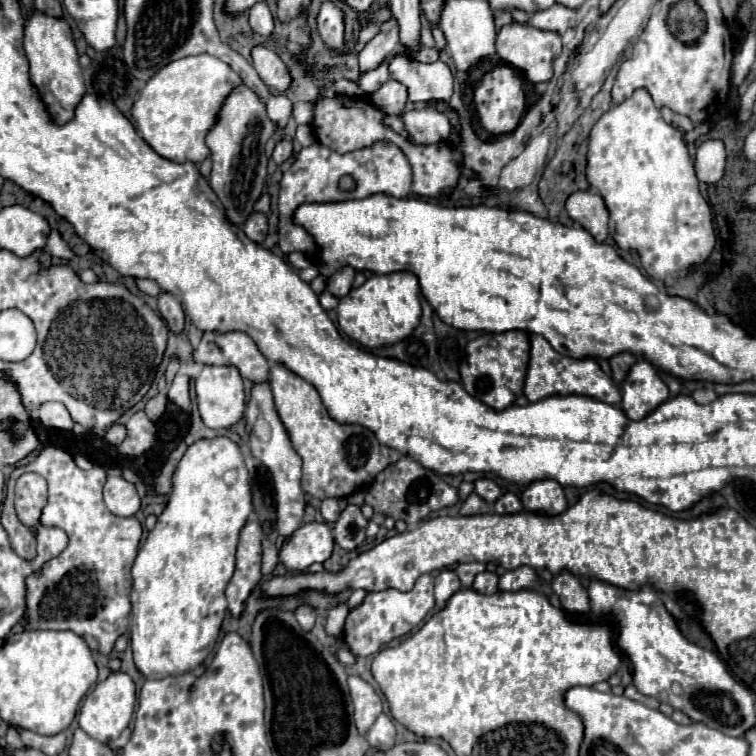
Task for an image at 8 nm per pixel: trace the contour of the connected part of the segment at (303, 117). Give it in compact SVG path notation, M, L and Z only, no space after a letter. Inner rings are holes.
M299 102L293 106L293 118L297 124L309 124L311 122L311 104Z

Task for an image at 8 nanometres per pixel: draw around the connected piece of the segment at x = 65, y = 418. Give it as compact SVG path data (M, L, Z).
M45 402L39 408L39 420L47 428L59 428L59 430L71 430L73 420L69 416L69 410L61 402Z

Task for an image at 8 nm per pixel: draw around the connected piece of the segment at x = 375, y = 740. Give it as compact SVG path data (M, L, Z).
M381 714L381 716L375 720L375 724L369 728L367 740L369 740L369 744L371 744L373 748L379 748L379 750L387 752L387 750L391 750L391 748L397 744L395 734L397 734L397 732L395 732L395 726L393 726L391 718L385 716L385 714Z

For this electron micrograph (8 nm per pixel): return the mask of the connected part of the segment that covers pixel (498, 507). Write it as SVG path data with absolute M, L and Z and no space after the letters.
M507 492L493 504L493 508L497 514L515 514L515 512L523 510L523 504L513 492Z

